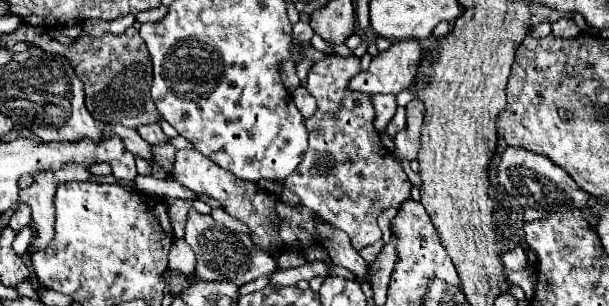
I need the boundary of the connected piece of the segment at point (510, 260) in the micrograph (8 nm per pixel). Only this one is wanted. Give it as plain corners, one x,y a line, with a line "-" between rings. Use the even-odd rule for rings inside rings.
516,245
516,249
510,249
506,253
500,253
500,259
502,259
502,263
508,269
514,269
514,271
526,267
526,255
524,255
524,251
522,251
520,245

